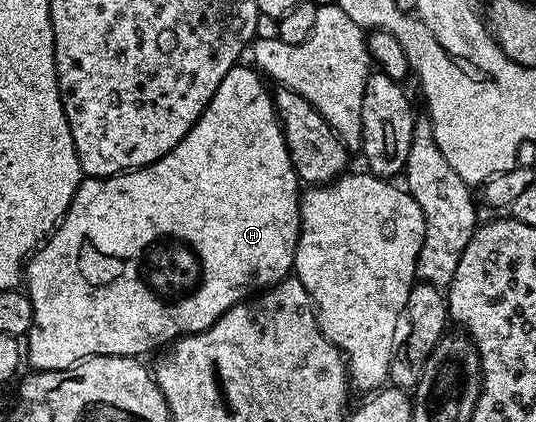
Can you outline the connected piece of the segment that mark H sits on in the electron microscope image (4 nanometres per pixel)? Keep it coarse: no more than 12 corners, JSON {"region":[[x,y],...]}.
{"region":[[253,66],[164,157],[83,178],[24,355],[146,357],[291,274]]}

